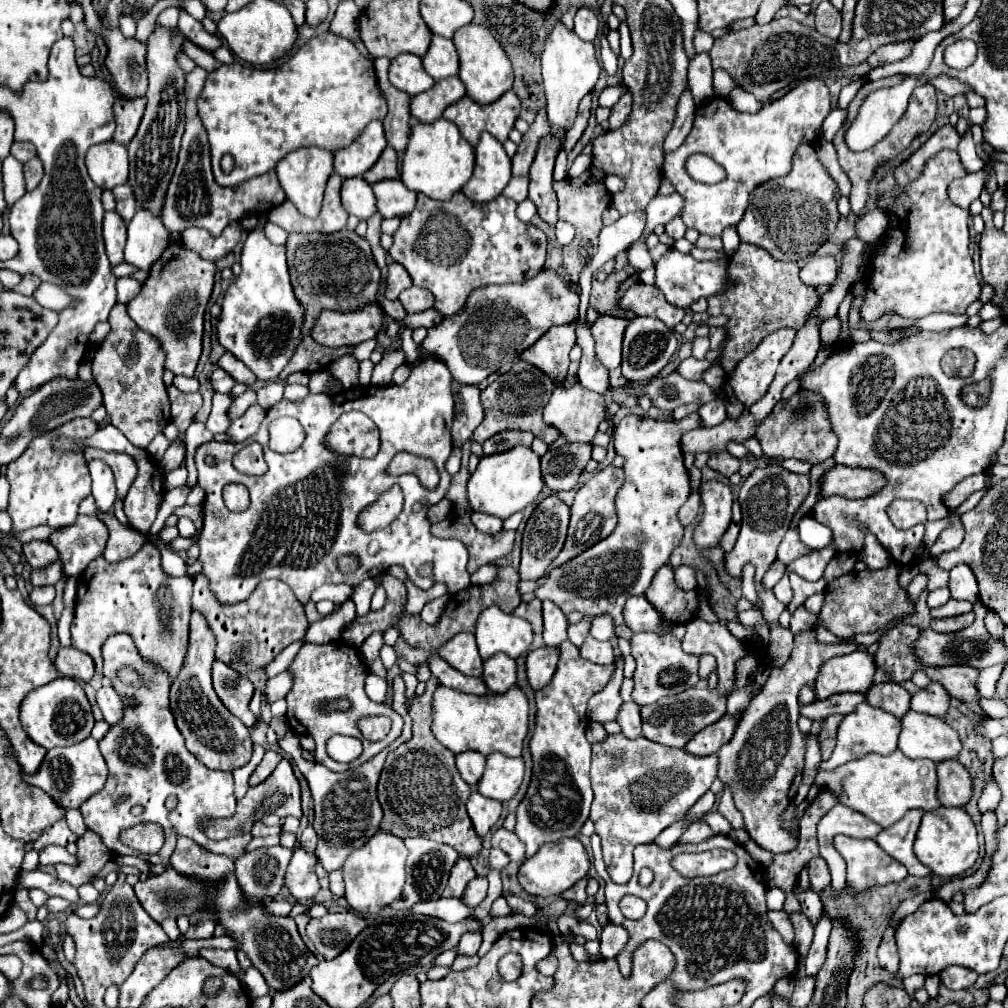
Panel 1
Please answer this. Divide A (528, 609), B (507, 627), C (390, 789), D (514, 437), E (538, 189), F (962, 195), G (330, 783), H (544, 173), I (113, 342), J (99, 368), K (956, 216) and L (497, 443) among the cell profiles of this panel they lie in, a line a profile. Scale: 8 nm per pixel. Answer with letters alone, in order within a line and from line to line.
A
B
C
D L
E H
F
G
I J
K

